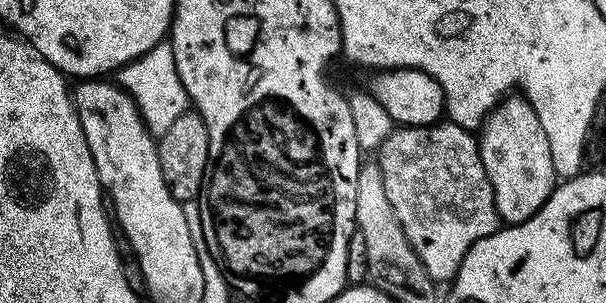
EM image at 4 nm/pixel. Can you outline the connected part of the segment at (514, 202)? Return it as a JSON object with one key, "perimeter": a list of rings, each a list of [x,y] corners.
{"perimeter":[[[509,94],[496,105],[488,115],[478,132],[480,157],[482,166],[486,166],[486,178],[490,178],[490,186],[494,190],[494,206],[496,213],[505,225],[526,222],[550,198],[558,183],[554,158],[550,154],[550,138],[546,138],[546,130],[542,130],[542,122],[538,114],[534,114],[532,103],[519,94]]]}

